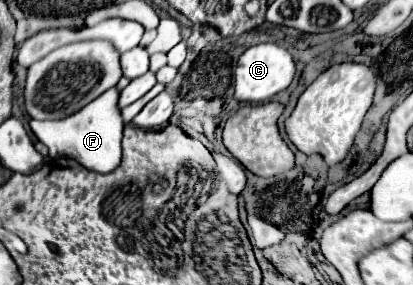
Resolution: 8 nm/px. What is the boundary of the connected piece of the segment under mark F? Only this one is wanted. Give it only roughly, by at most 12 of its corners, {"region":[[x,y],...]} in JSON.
{"region":[[164,85],[120,113],[112,87],[62,121],[30,119],[48,155],[88,171],[120,165],[124,121]]}

